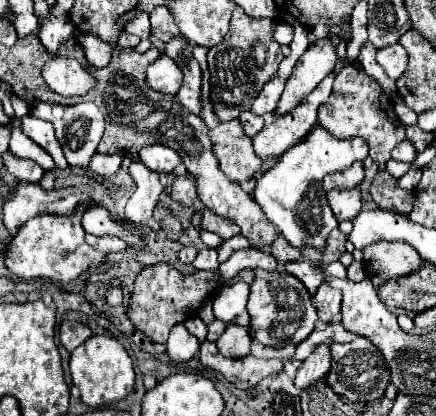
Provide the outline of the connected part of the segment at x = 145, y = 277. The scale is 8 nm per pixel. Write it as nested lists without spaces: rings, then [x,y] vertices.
[[[167,263],[149,265],[135,279],[131,301],[129,301],[129,307],[127,307],[127,317],[131,319],[135,329],[145,333],[147,337],[151,337],[151,341],[167,343],[171,327],[177,325],[177,323],[183,323],[185,317],[191,317],[191,313],[197,315],[205,299],[213,297],[225,285],[233,285],[237,281],[249,283],[251,279],[253,279],[253,273],[249,269],[241,271],[233,279],[223,279],[217,269],[213,269],[213,271],[195,271],[191,275],[181,275],[177,269],[173,269]]]

